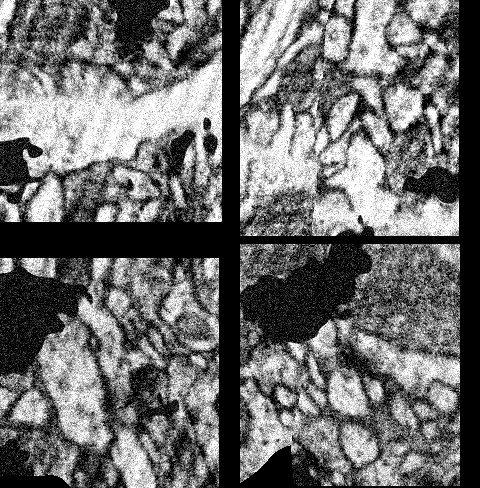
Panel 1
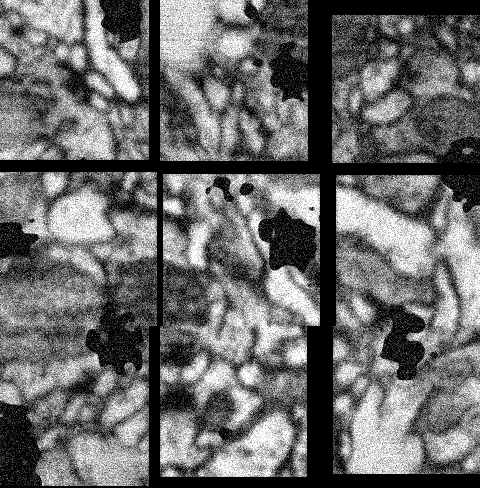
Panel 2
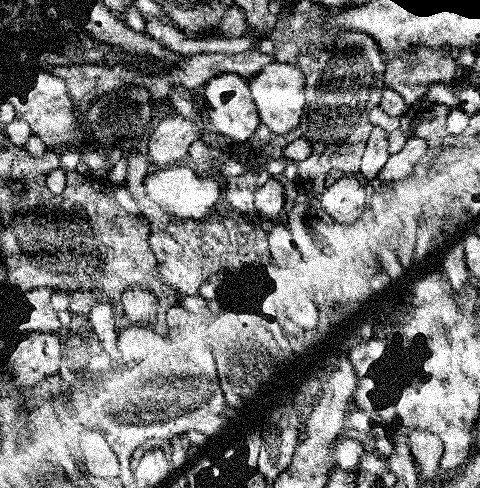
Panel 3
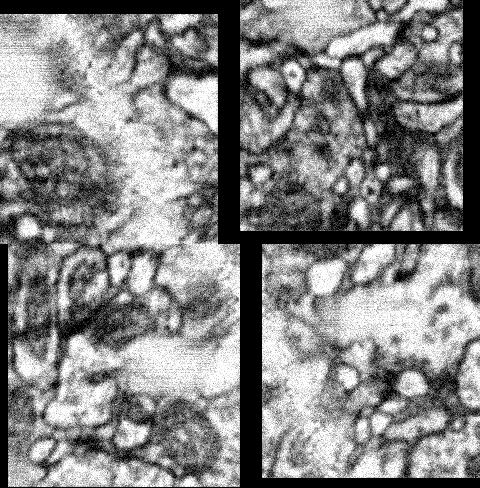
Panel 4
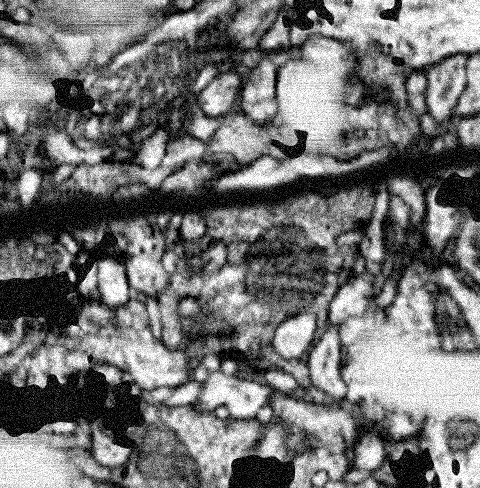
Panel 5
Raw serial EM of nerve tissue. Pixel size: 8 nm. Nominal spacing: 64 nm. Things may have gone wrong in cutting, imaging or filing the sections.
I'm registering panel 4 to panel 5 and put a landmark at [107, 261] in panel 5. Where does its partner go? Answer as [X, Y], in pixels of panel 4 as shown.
[137, 265]

